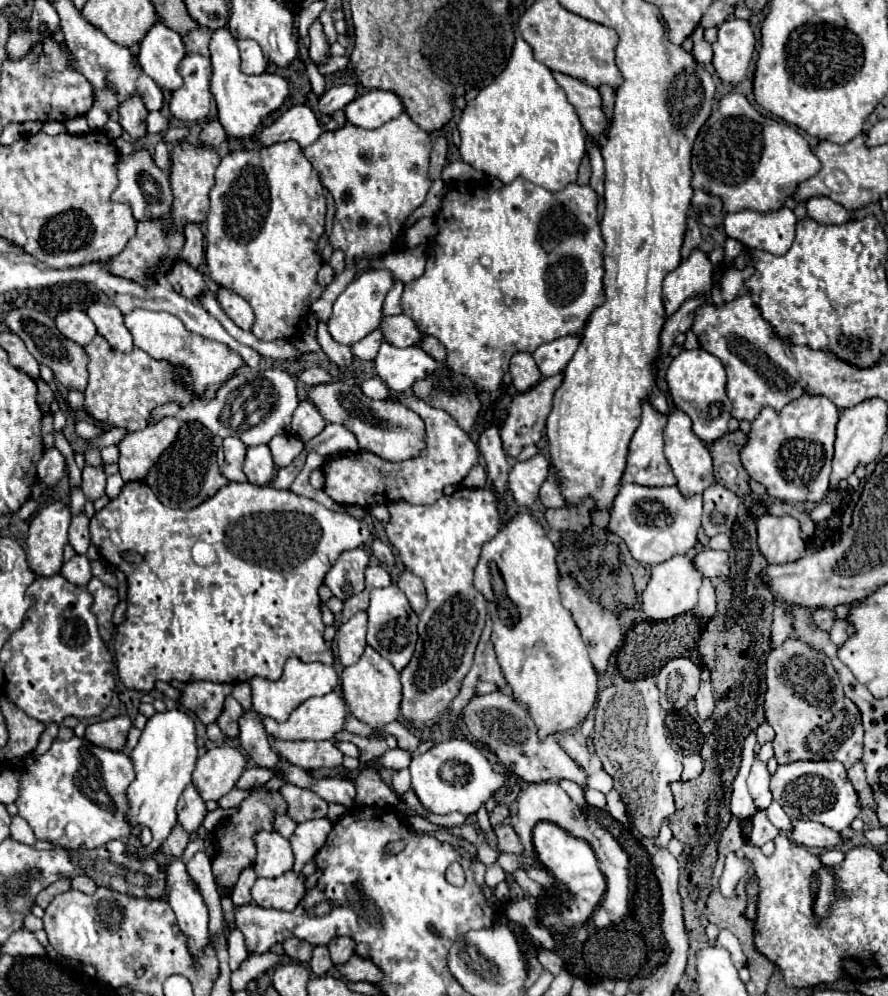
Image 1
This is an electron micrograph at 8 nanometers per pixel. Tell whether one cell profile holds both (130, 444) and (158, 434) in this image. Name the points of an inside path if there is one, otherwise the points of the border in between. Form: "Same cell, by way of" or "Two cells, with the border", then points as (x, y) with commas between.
Same cell, by way of (144, 436)

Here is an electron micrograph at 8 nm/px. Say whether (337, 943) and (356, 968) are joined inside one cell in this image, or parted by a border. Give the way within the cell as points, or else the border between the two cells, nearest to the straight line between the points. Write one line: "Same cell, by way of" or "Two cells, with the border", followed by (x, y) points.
Two cells, with the border (336, 966), (346, 965), (348, 963), (348, 960), (350, 960), (350, 958), (352, 958), (352, 956), (354, 956), (355, 953)

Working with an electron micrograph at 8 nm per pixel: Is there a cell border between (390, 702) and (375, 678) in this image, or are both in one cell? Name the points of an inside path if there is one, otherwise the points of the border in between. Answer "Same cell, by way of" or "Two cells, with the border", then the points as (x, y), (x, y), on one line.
Same cell, by way of (385, 689)

